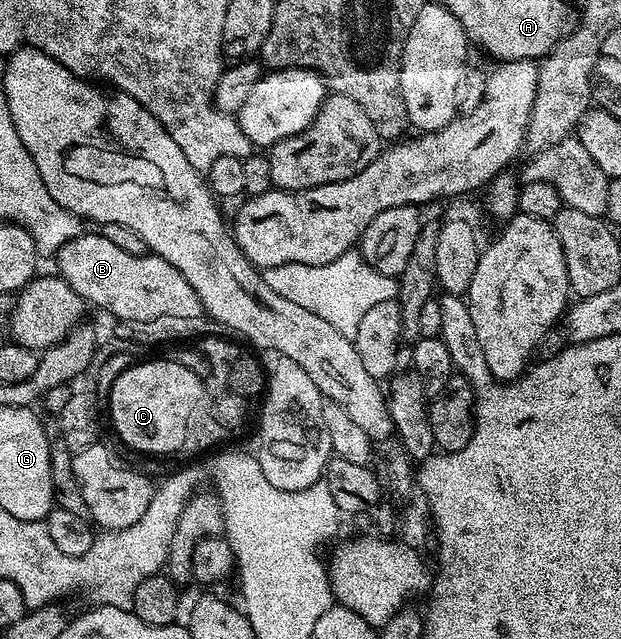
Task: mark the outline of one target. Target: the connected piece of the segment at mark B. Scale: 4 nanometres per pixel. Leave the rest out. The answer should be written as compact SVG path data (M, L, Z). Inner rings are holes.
M81 233L74 237L74 241L62 245L62 249L56 252L54 262L60 266L60 278L84 298L85 304L92 306L93 303L109 311L117 320L149 321L159 316L198 317L205 314L198 293L190 289L190 281L186 281L174 265L151 253L125 253L98 233Z

